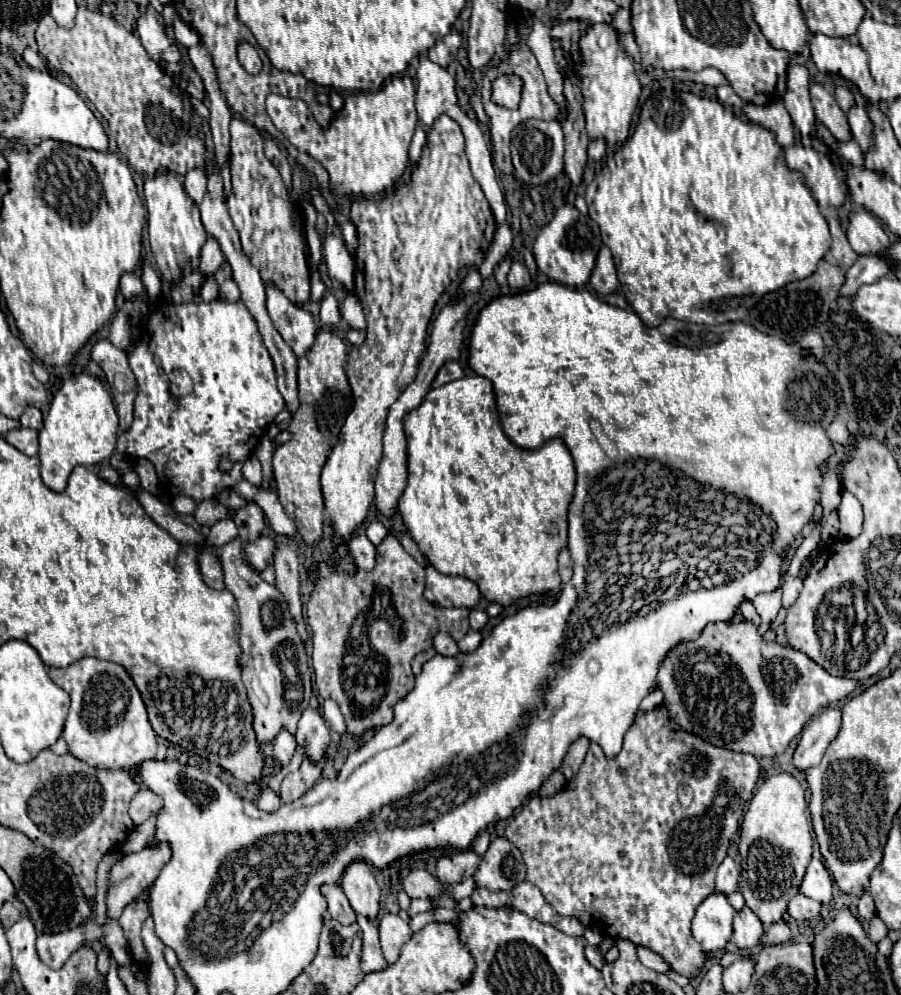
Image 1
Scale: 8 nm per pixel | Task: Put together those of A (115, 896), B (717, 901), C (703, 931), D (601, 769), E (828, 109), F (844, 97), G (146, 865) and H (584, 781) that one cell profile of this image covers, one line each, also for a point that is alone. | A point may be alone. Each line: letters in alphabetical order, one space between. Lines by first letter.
A G
B C
D H
E
F

